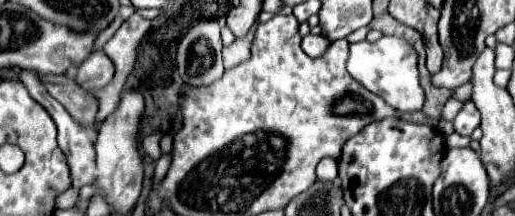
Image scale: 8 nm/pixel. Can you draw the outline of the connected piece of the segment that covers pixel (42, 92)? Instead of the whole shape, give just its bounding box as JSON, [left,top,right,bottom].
[18,71,96,187]

